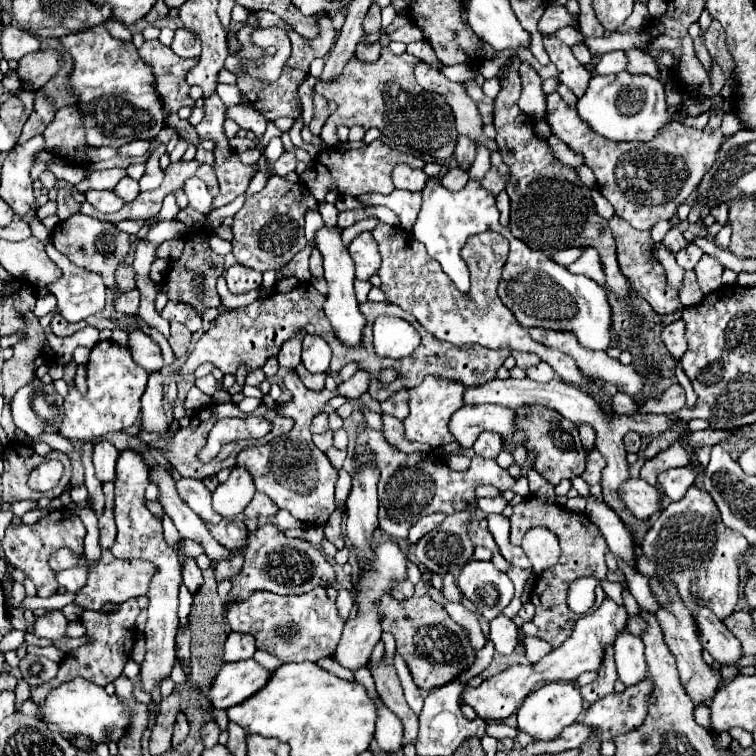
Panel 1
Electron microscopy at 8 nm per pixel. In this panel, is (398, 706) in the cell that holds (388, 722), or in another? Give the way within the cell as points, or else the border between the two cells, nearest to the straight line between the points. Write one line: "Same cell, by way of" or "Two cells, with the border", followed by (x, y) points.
Two cells, with the border (379, 700), (401, 720), (403, 727), (402, 746)

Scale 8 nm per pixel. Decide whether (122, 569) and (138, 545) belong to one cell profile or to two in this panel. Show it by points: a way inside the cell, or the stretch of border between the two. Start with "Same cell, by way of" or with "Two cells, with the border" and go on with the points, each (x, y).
Two cells, with the border (111, 549), (115, 558), (123, 560), (148, 560), (157, 565), (158, 570), (150, 581), (147, 595)

